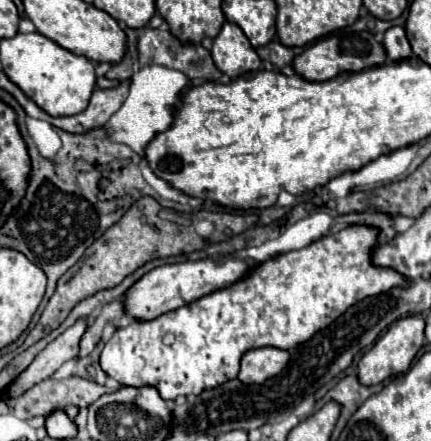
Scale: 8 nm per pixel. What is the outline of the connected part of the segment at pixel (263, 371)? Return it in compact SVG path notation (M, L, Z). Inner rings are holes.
M277 347L251 349L241 357L241 369L237 379L247 385L261 385L277 375L289 361L289 353Z

